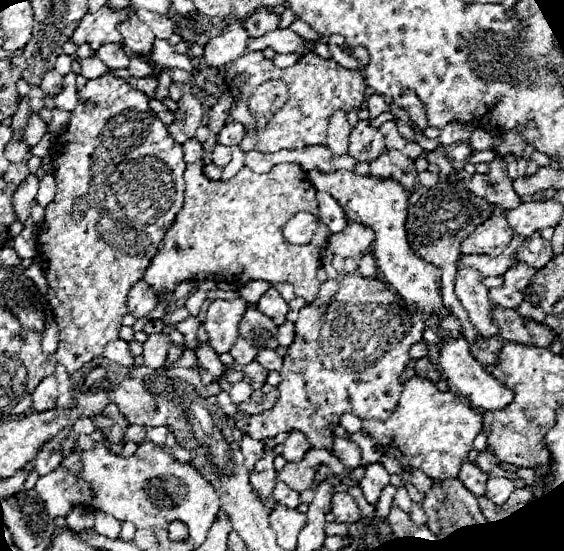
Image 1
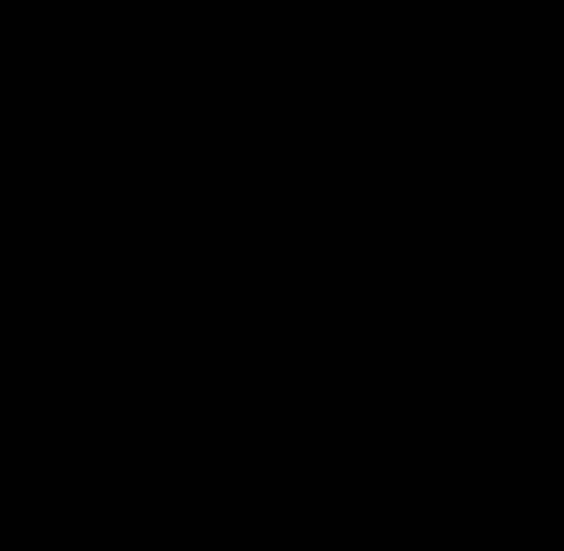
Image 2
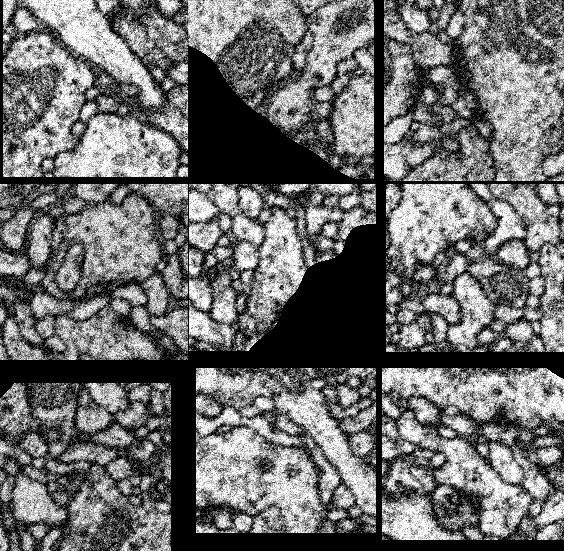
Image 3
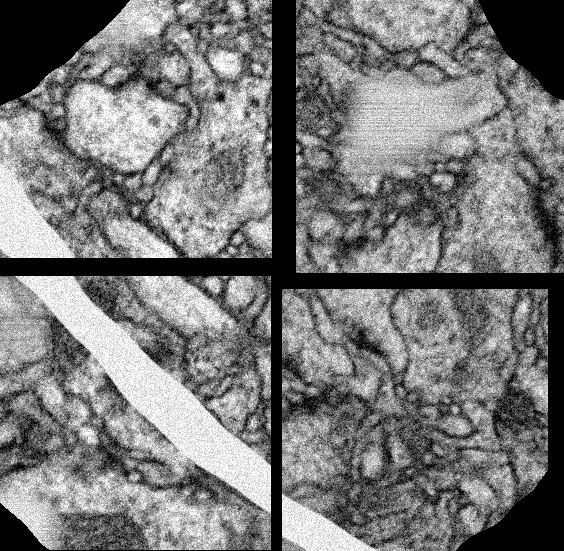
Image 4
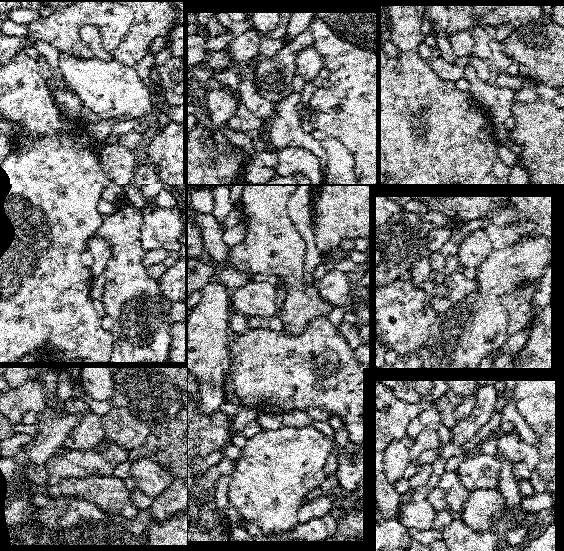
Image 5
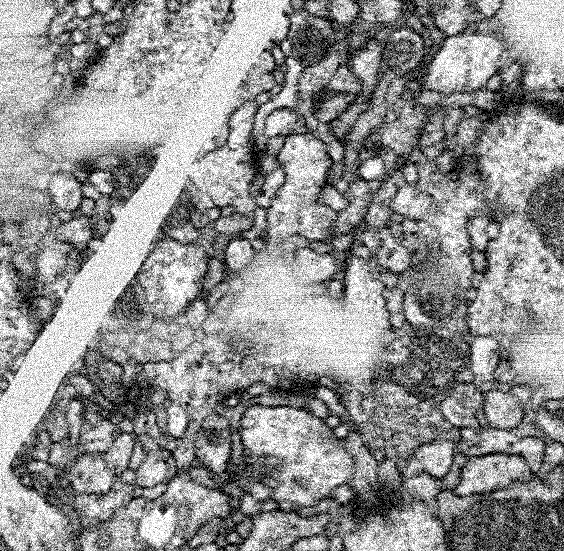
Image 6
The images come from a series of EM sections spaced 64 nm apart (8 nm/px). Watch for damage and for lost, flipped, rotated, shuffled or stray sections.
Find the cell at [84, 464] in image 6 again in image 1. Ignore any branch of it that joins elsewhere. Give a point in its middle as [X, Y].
[285, 524]

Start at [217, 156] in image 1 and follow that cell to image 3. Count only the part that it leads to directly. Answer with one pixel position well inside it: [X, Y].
[45, 327]

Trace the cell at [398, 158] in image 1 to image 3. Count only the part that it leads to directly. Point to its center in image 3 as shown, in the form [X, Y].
[403, 478]

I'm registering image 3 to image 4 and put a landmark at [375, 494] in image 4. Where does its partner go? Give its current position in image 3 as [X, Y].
[41, 193]

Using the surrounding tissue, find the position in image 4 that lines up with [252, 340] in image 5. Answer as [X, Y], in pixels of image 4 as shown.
[209, 248]

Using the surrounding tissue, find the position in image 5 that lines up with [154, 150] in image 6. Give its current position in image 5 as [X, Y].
[391, 206]

